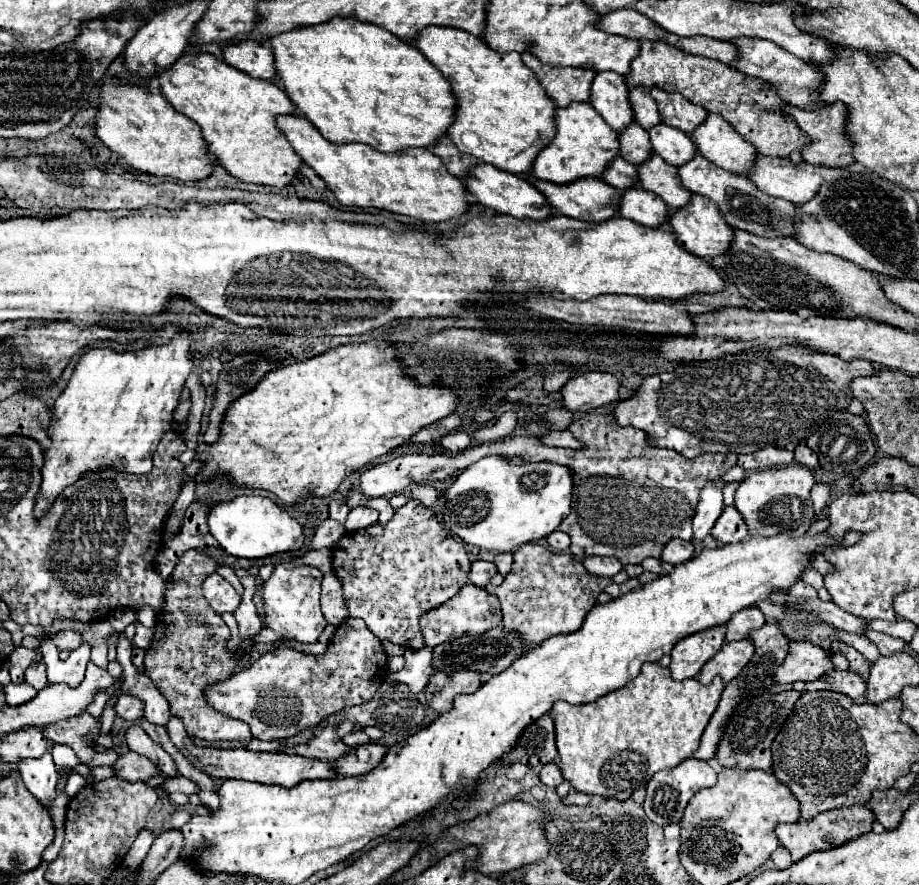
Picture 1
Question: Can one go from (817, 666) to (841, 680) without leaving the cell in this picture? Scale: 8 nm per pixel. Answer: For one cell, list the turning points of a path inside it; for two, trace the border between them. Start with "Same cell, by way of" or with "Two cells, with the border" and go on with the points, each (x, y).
Two cells, with the border (806, 682), (821, 679), (825, 674), (829, 674), (829, 672), (835, 668)

